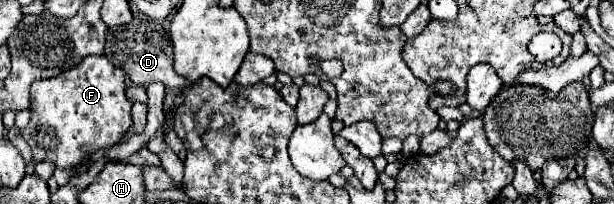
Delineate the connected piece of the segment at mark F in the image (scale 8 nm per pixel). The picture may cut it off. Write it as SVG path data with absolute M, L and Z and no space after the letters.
M85 57L77 67L61 73L59 77L35 81L31 87L31 121L23 131L25 141L33 149L33 161L53 161L61 169L81 165L99 149L115 145L131 127L133 103L125 95L125 73L109 63L107 57Z

